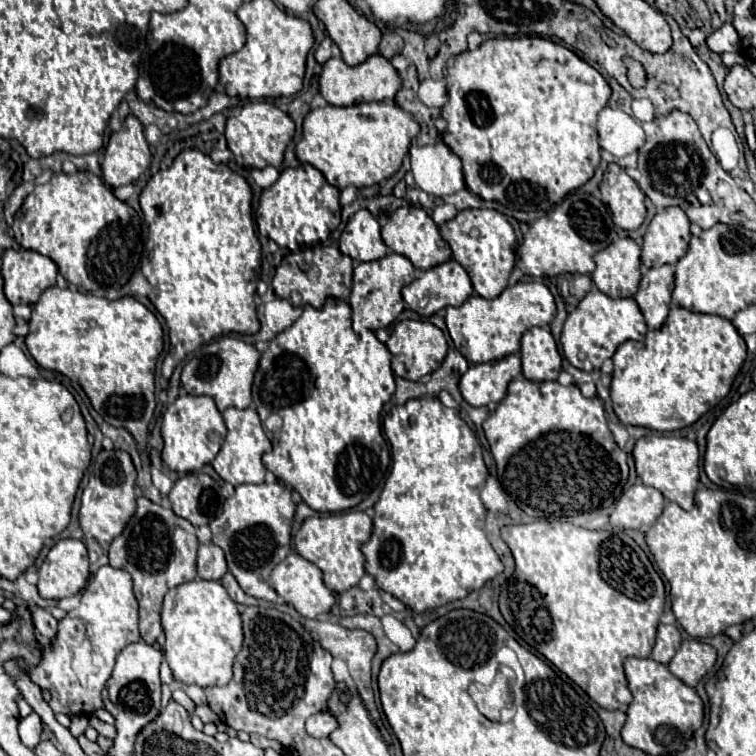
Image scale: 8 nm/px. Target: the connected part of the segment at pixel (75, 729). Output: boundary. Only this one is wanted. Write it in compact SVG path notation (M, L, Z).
M73 715L69 728L75 737L79 737L79 735L85 731L87 725L89 725L89 719L87 719L87 717L83 717L83 715Z

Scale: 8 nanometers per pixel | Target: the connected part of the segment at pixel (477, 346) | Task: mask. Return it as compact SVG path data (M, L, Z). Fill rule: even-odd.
M527 281L509 285L497 299L473 295L461 307L447 307L445 323L455 349L469 363L489 363L517 353L521 347L521 335L531 327L549 327L555 313L557 307L551 291L543 283Z

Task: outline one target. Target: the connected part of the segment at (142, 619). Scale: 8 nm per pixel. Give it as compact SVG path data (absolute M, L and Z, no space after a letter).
M145 497L137 499L137 511L127 523L125 531L109 547L109 565L127 571L133 577L135 597L139 601L139 631L145 643L155 643L163 633L161 627L161 605L169 587L193 581L197 577L195 559L197 559L199 541L195 537L195 527L177 517L171 509L165 509Z

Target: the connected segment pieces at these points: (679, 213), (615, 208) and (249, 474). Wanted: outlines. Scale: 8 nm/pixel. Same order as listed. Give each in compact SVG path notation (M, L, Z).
M667 207L657 211L651 219L647 233L643 237L641 263L651 267L661 267L665 263L677 263L689 249L689 217L681 207Z
M609 163L603 175L601 200L609 208L613 223L621 229L637 229L645 219L645 193L617 163Z
M229 407L223 411L223 421L225 421L229 433L227 433L227 439L225 439L221 451L211 461L213 469L217 471L217 475L221 479L225 479L227 483L231 483L235 487L243 485L243 483L263 483L267 469L261 463L261 457L271 451L271 441L267 439L265 431L263 431L257 411L253 407L247 407L247 409Z

